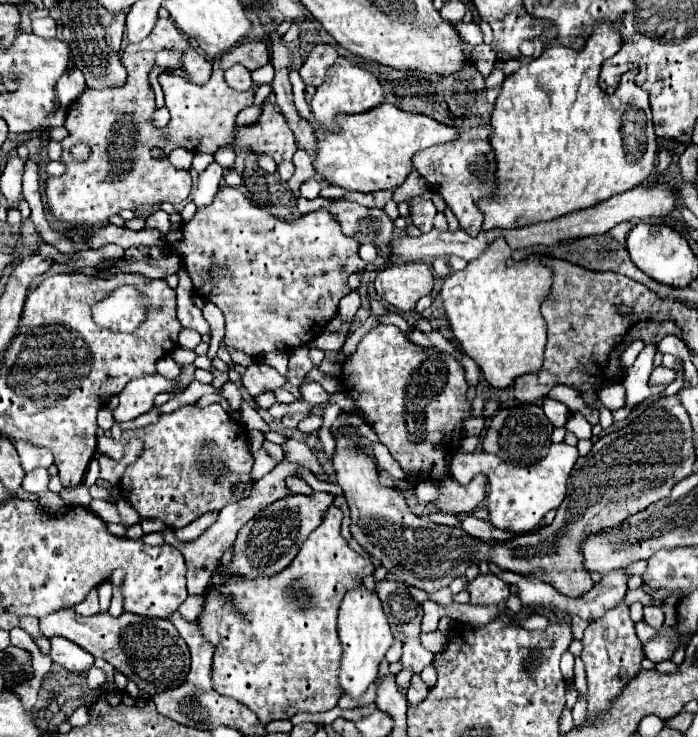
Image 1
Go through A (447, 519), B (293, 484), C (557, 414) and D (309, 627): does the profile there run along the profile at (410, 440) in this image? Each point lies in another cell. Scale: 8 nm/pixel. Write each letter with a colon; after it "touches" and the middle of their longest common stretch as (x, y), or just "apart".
A: touches (448, 512)
B: apart
C: apart
D: apart

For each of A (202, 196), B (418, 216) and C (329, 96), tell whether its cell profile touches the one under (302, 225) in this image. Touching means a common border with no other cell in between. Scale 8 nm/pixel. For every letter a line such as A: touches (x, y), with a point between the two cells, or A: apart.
A: touches (213, 199)
B: apart
C: apart

